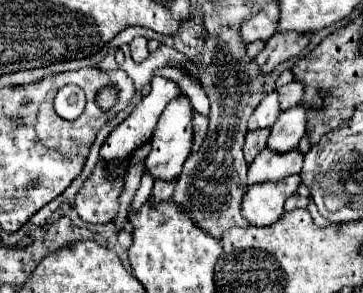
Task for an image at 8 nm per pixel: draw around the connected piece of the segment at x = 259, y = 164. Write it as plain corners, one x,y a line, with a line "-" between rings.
263,150
253,164
249,164
249,184
265,182
265,180
279,180
291,174
299,174
303,168
303,156
299,150
291,150
287,154
275,154
271,150

